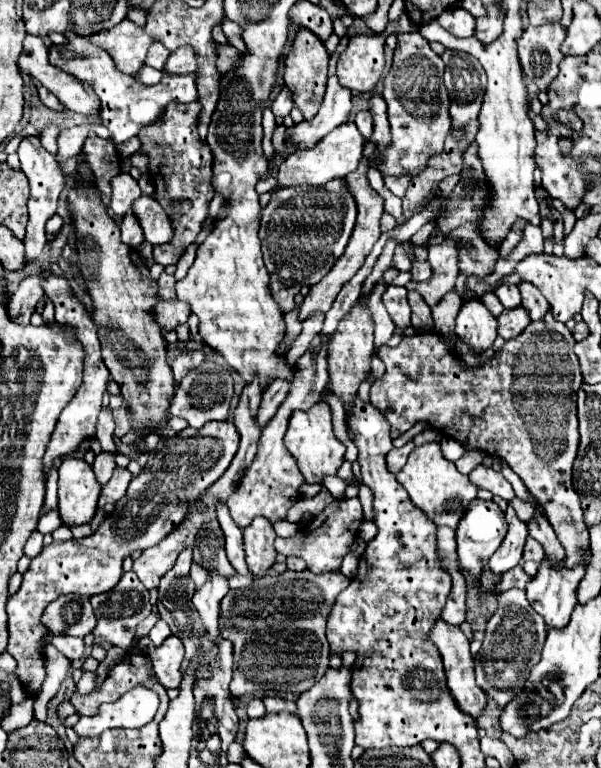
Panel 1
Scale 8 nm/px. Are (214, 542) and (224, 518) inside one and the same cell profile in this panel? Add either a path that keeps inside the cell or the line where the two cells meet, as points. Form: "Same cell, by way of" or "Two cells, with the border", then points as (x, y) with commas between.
Two cells, with the border (217, 520), (224, 533), (228, 560), (237, 573)

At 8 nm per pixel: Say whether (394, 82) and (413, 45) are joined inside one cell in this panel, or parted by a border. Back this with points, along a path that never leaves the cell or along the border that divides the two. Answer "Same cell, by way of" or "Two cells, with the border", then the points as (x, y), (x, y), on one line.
Same cell, by way of (401, 64)

